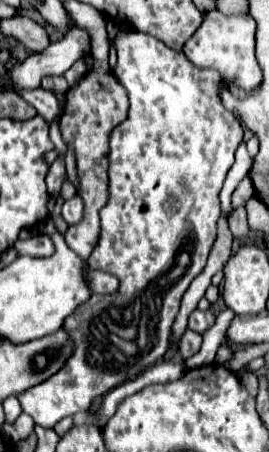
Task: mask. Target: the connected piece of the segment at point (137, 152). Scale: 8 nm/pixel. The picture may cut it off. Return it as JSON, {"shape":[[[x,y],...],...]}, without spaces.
{"shape":[[[117,30],[115,34],[115,40],[113,40],[113,46],[117,50],[117,68],[113,70],[113,74],[117,76],[117,80],[125,86],[127,94],[129,94],[129,116],[127,120],[123,120],[119,126],[113,128],[111,132],[111,142],[109,142],[109,200],[107,204],[99,210],[99,222],[101,222],[101,232],[99,232],[99,240],[87,260],[89,266],[97,268],[97,270],[105,270],[113,276],[117,276],[119,280],[119,288],[115,294],[107,294],[107,296],[101,296],[101,294],[93,294],[85,304],[81,304],[71,316],[65,318],[63,322],[63,328],[65,332],[69,334],[71,342],[73,342],[73,352],[71,356],[67,358],[67,362],[63,364],[63,368],[53,374],[51,378],[47,378],[45,382],[21,392],[17,398],[21,402],[21,408],[25,414],[29,414],[39,426],[43,428],[53,428],[53,424],[57,420],[61,420],[63,416],[73,416],[77,412],[87,412],[91,408],[91,402],[99,396],[105,396],[109,390],[113,390],[115,386],[119,386],[121,382],[127,382],[131,378],[137,378],[137,374],[141,374],[145,368],[149,368],[151,364],[155,364],[169,348],[167,344],[167,336],[171,334],[171,324],[179,312],[179,302],[181,302],[181,296],[185,294],[185,290],[189,288],[191,280],[201,274],[201,270],[205,268],[207,264],[207,256],[209,256],[209,250],[215,242],[215,236],[217,236],[217,220],[219,220],[219,192],[221,192],[221,186],[225,182],[225,176],[227,172],[231,170],[231,166],[235,164],[235,150],[243,138],[243,128],[241,128],[241,122],[237,122],[237,118],[233,116],[233,112],[229,112],[223,104],[221,104],[221,98],[219,98],[219,88],[223,86],[223,80],[221,76],[215,72],[215,70],[201,70],[197,66],[193,66],[185,56],[183,52],[175,52],[171,48],[167,48],[161,40],[145,34],[145,32],[137,32],[137,30],[129,30],[129,32],[123,32],[123,30]]]}

